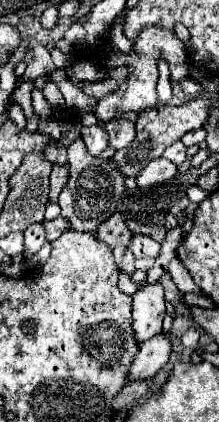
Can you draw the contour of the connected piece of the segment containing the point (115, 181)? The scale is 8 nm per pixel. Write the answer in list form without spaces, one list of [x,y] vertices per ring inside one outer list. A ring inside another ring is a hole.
[[[76,138],[66,150],[70,178],[58,198],[62,216],[72,222],[74,230],[94,232],[96,226],[102,224],[104,218],[108,218],[116,210],[116,198],[126,190],[126,176],[118,176],[118,170],[114,170],[116,162],[112,162],[112,158],[98,158],[88,154],[82,138]]]

